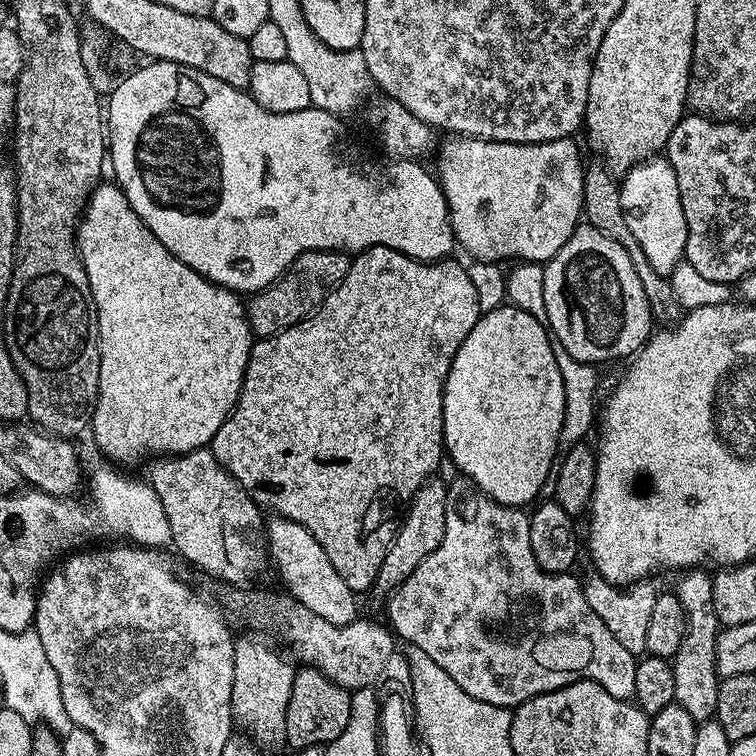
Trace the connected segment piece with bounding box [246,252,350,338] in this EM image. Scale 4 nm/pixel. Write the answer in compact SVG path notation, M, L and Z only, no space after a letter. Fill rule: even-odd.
M307 252L298 257L268 288L255 293L247 301L248 325L252 328L253 337L277 336L278 333L285 332L287 328L302 323L305 318L311 316L323 304L328 293L347 278L349 263L350 256L346 252Z

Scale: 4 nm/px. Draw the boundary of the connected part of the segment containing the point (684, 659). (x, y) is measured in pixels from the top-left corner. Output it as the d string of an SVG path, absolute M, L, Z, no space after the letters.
M688 570L674 585L678 602L684 608L686 631L672 660L674 670L675 703L680 704L698 722L713 719L718 706L721 675L716 670L716 637L722 631L718 614L714 610L712 576L704 570Z

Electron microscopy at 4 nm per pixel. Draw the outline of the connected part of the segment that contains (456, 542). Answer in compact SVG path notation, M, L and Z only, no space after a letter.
M456 478L456 481L448 484L446 534L438 550L434 550L434 554L430 554L426 562L422 562L422 566L418 566L418 570L414 570L414 574L410 574L410 578L404 580L399 588L387 597L389 620L387 623L391 631L403 643L405 640L405 645L430 654L430 658L434 658L434 662L438 662L438 666L442 666L442 670L446 670L446 674L450 674L450 678L454 678L454 682L458 682L458 686L462 686L462 690L466 690L470 698L490 702L490 706L515 710L522 702L538 694L553 692L579 680L594 682L610 694L614 694L614 698L631 701L636 695L634 670L638 663L637 657L632 656L630 650L626 650L626 646L622 646L622 642L618 642L618 638L614 638L614 634L606 630L602 618L598 618L598 614L590 610L590 602L586 602L586 594L581 581L579 579L576 581L574 577L575 575L572 574L557 574L542 570L542 566L538 564L534 556L534 546L530 544L530 516L524 508L512 508L508 504L499 504L498 501L490 499L489 496L479 491L471 480Z

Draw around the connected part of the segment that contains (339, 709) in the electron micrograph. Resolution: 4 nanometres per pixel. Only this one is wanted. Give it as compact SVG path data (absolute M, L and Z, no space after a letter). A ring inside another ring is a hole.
M311 666L296 673L294 690L290 692L290 706L286 706L286 744L289 749L319 748L333 744L350 722L352 692L338 686L326 674Z

